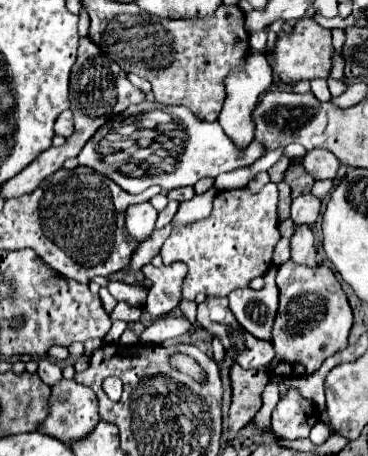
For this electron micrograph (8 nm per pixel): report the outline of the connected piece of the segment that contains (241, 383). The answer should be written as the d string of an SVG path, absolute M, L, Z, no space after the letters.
M233 364L231 368L231 382L233 382L233 402L231 402L231 410L229 410L229 428L231 428L231 436L229 440L233 440L233 436L237 434L237 430L241 426L245 426L247 422L253 420L253 416L259 412L261 408L261 392L265 388L265 384L269 382L269 374L259 368L259 370L243 370L241 366Z

